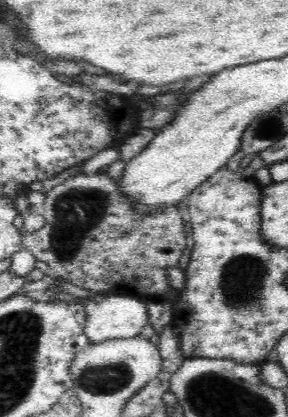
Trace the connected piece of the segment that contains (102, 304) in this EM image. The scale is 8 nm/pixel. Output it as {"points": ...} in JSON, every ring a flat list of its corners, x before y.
{"points":[[99,294,85,303,84,334,90,343,139,336,148,322,143,299,123,294]]}

